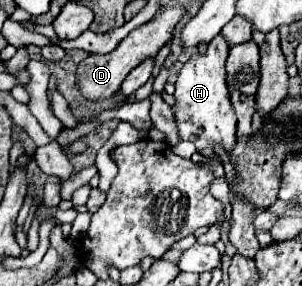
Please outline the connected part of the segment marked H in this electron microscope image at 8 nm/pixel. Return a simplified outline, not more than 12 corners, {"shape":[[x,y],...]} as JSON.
{"shape":[[222,35],[180,69],[174,121],[198,151],[236,145]]}

